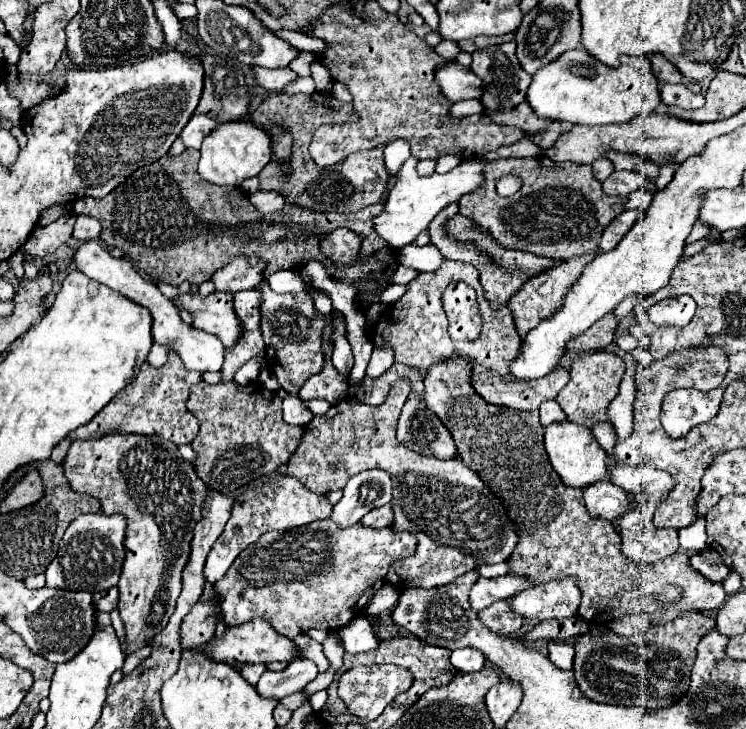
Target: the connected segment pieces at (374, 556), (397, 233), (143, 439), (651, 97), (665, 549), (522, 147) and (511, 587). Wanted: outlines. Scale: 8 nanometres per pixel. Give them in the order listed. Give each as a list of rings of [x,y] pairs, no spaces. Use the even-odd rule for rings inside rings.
[[[331,520],[311,522],[285,532],[267,532],[245,548],[215,584],[223,600],[225,624],[241,626],[263,618],[287,638],[295,638],[311,628],[339,630],[361,612],[365,602],[371,600],[369,594],[385,584],[391,562],[411,556],[415,546],[417,540],[409,532],[375,530],[363,524],[337,528]]]
[[[410,156],[403,164],[398,174],[397,184],[393,186],[393,190],[389,192],[389,198],[385,202],[385,208],[379,216],[375,216],[373,224],[379,236],[383,236],[393,248],[403,248],[407,244],[411,244],[419,232],[427,230],[429,222],[449,204],[459,202],[463,196],[479,190],[485,184],[485,166],[487,160],[485,158],[477,158],[477,160],[463,160],[457,168],[449,170],[447,174],[431,174],[431,176],[417,176],[416,159]],[[413,202],[421,202],[421,204],[413,204]]]
[[[109,434],[97,440],[81,440],[69,446],[63,460],[67,480],[75,492],[85,492],[101,500],[105,514],[123,514],[127,518],[127,556],[119,580],[119,610],[125,626],[127,654],[147,646],[147,642],[165,628],[173,614],[175,600],[181,592],[181,570],[189,560],[189,542],[193,538],[193,524],[201,518],[201,500],[205,498],[205,484],[197,476],[193,464],[183,460],[179,448],[161,436],[139,434]]]
[[[585,48],[569,50],[533,74],[527,102],[539,118],[571,124],[621,124],[635,116],[651,114],[661,104],[661,98],[649,58],[623,54],[619,62],[617,68],[611,68]]]
[[[648,502],[646,507],[633,508],[629,514],[625,514],[621,518],[621,548],[623,548],[623,554],[637,560],[639,564],[651,564],[651,562],[657,562],[665,556],[671,556],[677,552],[679,548],[679,542],[677,542],[677,530],[673,528],[655,528],[653,526],[653,516],[655,512],[655,506]]]
[[[521,138],[517,144],[491,151],[485,157],[490,162],[499,158],[525,158],[525,156],[537,156],[537,154],[541,156],[541,146],[529,138]]]
[[[497,576],[497,578],[479,578],[471,588],[471,608],[475,612],[485,610],[497,600],[505,600],[525,588],[533,586],[531,582],[525,582],[525,578],[519,576]]]

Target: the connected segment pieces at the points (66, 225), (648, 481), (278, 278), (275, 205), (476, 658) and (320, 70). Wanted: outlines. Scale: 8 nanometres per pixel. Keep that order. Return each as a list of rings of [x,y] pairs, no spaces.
[[[69,212],[65,216],[61,216],[59,220],[55,220],[49,226],[43,226],[35,232],[35,240],[29,240],[23,248],[31,254],[31,256],[39,256],[45,258],[49,254],[53,254],[61,244],[67,242],[67,238],[73,232],[73,224],[77,220],[75,212]]]
[[[615,464],[609,466],[609,482],[621,486],[629,494],[647,494],[649,500],[665,498],[671,488],[671,476],[649,466]]]
[[[279,270],[275,272],[273,276],[269,276],[269,288],[277,294],[283,294],[283,292],[299,292],[303,290],[307,284],[303,282],[301,274],[295,272],[295,270]]]
[[[255,192],[249,196],[249,200],[261,214],[281,212],[281,208],[285,206],[285,198],[281,198],[281,194],[277,192]]]
[[[461,648],[451,652],[451,664],[459,672],[477,672],[485,666],[485,656],[475,648]]]
[[[313,62],[311,64],[312,78],[315,80],[317,92],[331,92],[333,79],[331,74],[323,64]]]

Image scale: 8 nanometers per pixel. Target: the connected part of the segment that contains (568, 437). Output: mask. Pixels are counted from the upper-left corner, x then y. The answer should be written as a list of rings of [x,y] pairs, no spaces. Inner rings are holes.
[[[561,422],[551,424],[545,428],[545,450],[549,456],[549,462],[553,470],[561,476],[565,486],[573,488],[587,488],[607,474],[607,452],[597,444],[597,440],[591,436],[591,430],[585,426],[579,426],[575,422]]]

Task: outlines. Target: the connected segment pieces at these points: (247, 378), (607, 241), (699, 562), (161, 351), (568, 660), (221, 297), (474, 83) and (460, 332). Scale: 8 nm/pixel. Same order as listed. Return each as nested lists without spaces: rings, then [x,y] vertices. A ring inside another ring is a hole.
[[[259,356],[259,358],[255,358],[255,360],[251,358],[249,362],[245,362],[245,364],[237,370],[235,382],[241,384],[241,386],[255,382],[257,376],[259,376],[259,366],[261,366],[261,362],[265,362],[265,356]]]
[[[625,210],[625,212],[621,212],[621,214],[605,228],[605,232],[603,232],[601,242],[599,242],[601,252],[613,250],[613,248],[619,244],[619,240],[629,232],[629,228],[639,220],[641,214],[643,214],[641,210]]]
[[[703,550],[691,556],[691,566],[711,582],[723,582],[729,576],[729,568],[725,568],[721,556],[717,556],[713,550]]]
[[[155,344],[149,352],[149,360],[151,366],[163,366],[167,362],[167,348],[161,348],[161,344]]]
[[[549,642],[549,660],[557,668],[571,670],[573,668],[573,656],[575,656],[575,648],[571,644],[555,644],[555,642]]]
[[[197,292],[183,294],[175,300],[175,304],[185,310],[189,310],[195,320],[193,326],[217,336],[223,346],[233,346],[243,336],[241,320],[237,318],[233,310],[233,296],[225,292],[213,292],[207,298],[201,298]]]
[[[457,62],[437,68],[435,82],[439,84],[443,96],[451,102],[481,96],[481,80],[477,80],[477,76],[473,76],[473,72],[469,68],[461,66]]]
[[[453,282],[443,292],[443,310],[449,318],[449,336],[453,340],[475,340],[481,332],[475,290]]]

